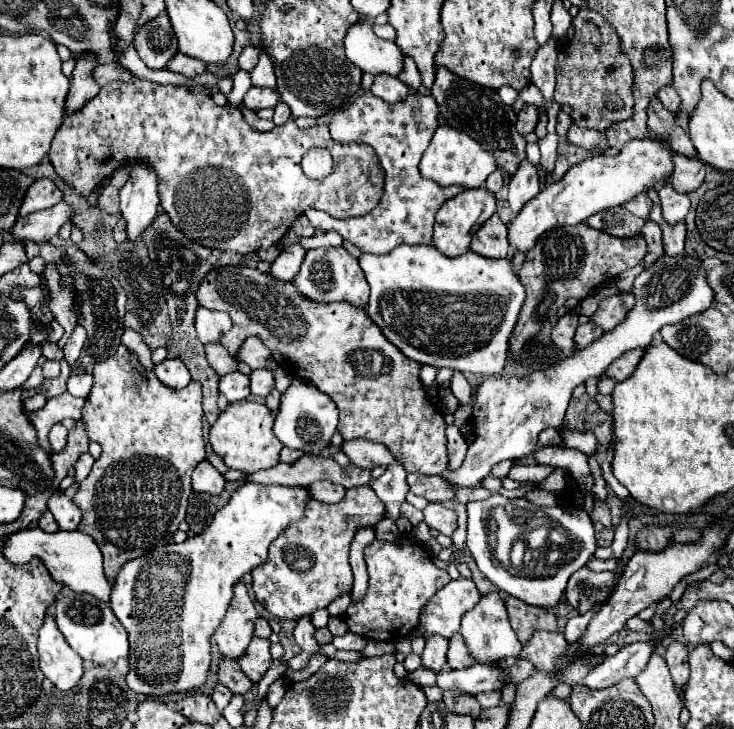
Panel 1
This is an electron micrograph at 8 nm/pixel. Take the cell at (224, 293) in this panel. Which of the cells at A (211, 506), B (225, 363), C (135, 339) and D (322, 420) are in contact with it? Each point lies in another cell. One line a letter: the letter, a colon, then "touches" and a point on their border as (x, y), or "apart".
A: apart
B: touches (227, 350)
C: apart
D: touches (325, 395)

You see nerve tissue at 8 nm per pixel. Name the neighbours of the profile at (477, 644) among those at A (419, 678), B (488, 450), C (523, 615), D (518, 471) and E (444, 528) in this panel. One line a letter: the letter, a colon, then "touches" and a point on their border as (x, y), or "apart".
A: apart
B: apart
C: touches (512, 627)
D: apart
E: apart

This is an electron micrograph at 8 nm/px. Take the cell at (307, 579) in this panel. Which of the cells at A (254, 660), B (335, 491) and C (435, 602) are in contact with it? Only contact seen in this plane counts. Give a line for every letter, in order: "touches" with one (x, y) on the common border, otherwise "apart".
A: apart
B: touches (330, 503)
C: apart

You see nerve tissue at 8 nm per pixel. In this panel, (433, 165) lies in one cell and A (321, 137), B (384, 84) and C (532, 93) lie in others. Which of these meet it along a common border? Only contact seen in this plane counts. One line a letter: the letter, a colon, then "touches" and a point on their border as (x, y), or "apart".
A: apart
B: apart
C: apart

